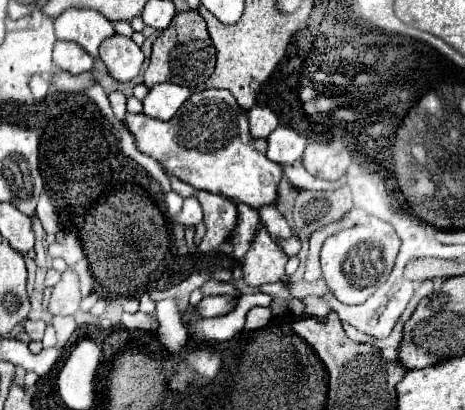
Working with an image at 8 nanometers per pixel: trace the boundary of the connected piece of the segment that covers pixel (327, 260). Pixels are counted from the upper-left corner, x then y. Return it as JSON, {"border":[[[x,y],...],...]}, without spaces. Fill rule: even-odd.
{"border":[[[372,218],[368,224],[346,228],[334,236],[330,236],[320,252],[324,280],[330,292],[344,304],[360,304],[364,302],[380,284],[386,282],[396,254],[400,248],[400,238],[394,232],[392,224]],[[390,230],[390,236],[386,234]]]}

